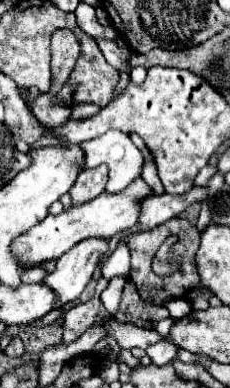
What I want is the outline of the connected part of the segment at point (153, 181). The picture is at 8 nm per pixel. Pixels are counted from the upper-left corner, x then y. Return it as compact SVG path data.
M153 159L143 163L141 177L143 177L143 179L145 179L145 183L155 191L155 195L161 195L161 193L163 193L163 185L161 185L161 181L159 181L159 177L157 177L157 169L155 169Z

